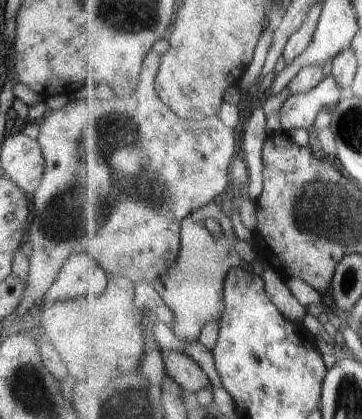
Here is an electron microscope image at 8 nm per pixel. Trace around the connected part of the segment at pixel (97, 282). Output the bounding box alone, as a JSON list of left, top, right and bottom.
[43,252,110,304]

